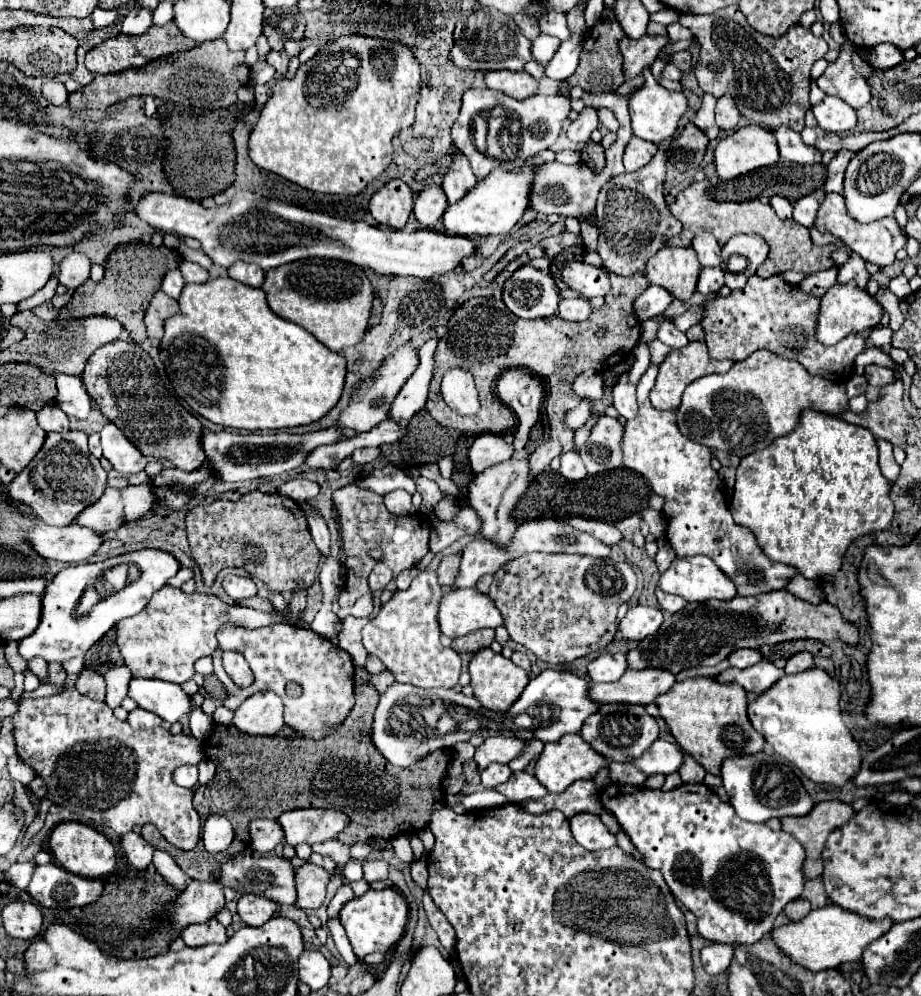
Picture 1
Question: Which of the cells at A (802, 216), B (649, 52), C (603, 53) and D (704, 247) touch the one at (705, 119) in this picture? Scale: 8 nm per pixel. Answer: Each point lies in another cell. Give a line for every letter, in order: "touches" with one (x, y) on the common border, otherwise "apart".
A: apart
B: apart
C: apart
D: apart

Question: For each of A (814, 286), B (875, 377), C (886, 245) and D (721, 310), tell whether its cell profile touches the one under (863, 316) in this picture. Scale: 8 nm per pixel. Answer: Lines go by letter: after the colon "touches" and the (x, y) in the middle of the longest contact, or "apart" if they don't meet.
A: touches (828, 289)
B: apart
C: apart
D: touches (815, 330)

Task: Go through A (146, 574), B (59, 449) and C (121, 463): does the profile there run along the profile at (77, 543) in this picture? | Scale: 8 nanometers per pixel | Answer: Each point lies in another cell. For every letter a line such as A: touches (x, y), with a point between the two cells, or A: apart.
A: touches (75, 564)
B: touches (55, 525)
C: apart

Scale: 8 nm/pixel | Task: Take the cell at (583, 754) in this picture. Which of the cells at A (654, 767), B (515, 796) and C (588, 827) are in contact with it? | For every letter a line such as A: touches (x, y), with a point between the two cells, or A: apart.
A: apart
B: touches (541, 783)
C: apart

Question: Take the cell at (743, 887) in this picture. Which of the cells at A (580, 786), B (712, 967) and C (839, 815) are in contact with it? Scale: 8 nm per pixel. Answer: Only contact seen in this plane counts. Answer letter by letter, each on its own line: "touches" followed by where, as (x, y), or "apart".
A: touches (600, 800)
B: touches (719, 942)
C: touches (803, 849)

